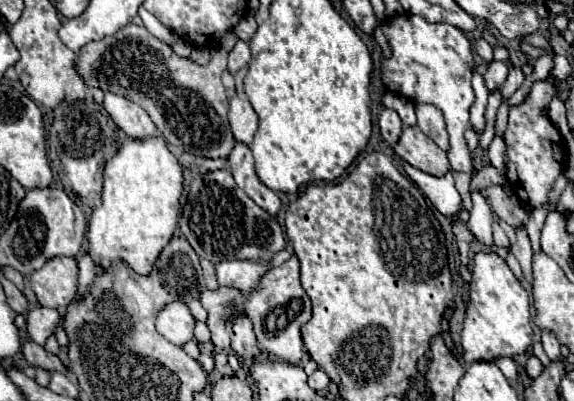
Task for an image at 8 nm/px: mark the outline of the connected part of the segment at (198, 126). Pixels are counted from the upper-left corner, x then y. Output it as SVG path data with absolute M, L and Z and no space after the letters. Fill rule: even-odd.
M130 22L116 34L86 44L80 50L78 72L88 86L110 90L140 104L172 146L196 156L226 158L236 144L228 124L226 88L220 82L226 64L226 50L216 48L212 60L200 66L190 58L176 56L168 44L154 38L144 26Z

